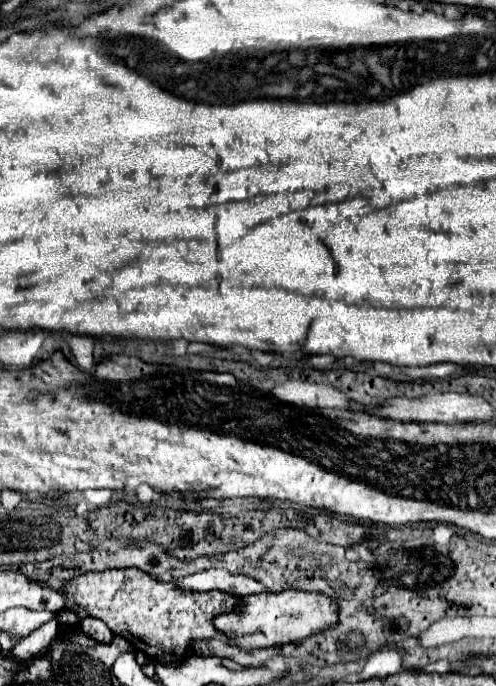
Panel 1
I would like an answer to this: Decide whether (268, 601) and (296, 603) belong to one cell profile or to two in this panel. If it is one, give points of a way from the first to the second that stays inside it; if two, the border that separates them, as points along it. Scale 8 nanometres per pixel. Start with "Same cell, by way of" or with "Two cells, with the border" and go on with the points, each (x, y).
Same cell, by way of (282, 605)

